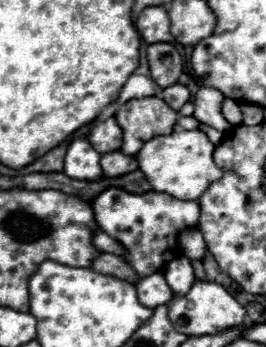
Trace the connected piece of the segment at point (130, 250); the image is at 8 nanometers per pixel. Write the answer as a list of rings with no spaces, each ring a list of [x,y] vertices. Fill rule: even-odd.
[[[106,188],[92,202],[92,208],[98,226],[124,248],[122,258],[134,268],[140,278],[146,278],[154,272],[162,272],[164,266],[180,254],[180,232],[188,228],[198,228],[200,218],[198,202],[172,200],[170,196],[152,190],[144,194],[130,194],[120,188]]]

